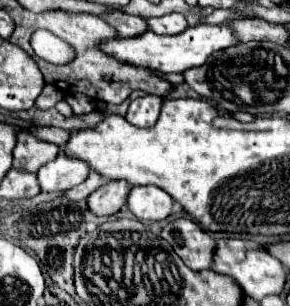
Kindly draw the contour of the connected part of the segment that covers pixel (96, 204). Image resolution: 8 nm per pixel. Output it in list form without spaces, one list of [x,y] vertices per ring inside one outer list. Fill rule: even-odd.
[[[124,180],[106,182],[86,198],[88,210],[96,216],[110,216],[120,208],[124,208],[128,192],[130,192],[130,186]]]

